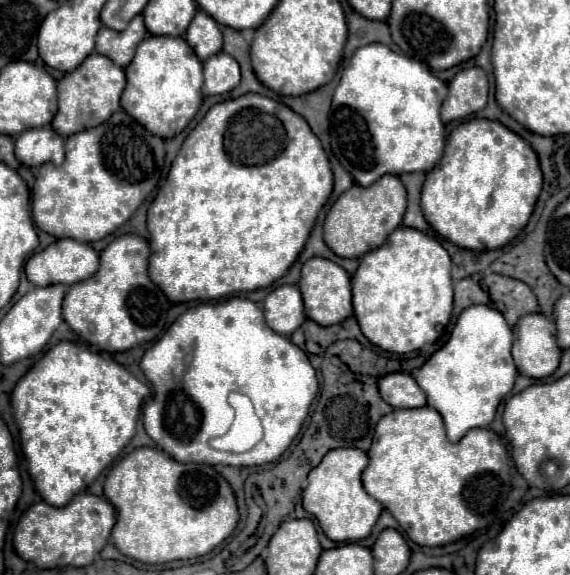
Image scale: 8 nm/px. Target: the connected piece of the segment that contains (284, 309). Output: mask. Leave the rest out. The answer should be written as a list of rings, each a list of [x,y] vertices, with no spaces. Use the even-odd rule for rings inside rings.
[[[278,286],[264,300],[264,320],[274,332],[290,336],[304,320],[304,304],[298,286]]]

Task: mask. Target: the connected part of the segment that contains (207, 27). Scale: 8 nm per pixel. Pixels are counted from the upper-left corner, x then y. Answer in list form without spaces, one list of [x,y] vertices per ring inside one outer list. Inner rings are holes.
[[[202,10],[196,12],[196,16],[186,32],[186,40],[202,62],[222,50],[222,30],[220,30],[218,22]]]

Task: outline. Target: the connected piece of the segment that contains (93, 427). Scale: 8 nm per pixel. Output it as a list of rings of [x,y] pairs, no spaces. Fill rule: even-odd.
[[[74,342],[52,346],[14,386],[12,410],[20,430],[22,452],[36,490],[52,506],[66,506],[70,498],[86,490],[102,470],[114,462],[136,432],[136,418],[150,388],[110,356]]]

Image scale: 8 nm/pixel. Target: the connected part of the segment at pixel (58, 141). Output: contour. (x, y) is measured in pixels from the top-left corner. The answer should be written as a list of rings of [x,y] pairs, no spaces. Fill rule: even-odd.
[[[50,126],[26,130],[16,138],[16,158],[24,166],[42,166],[44,162],[62,164],[64,138]]]

